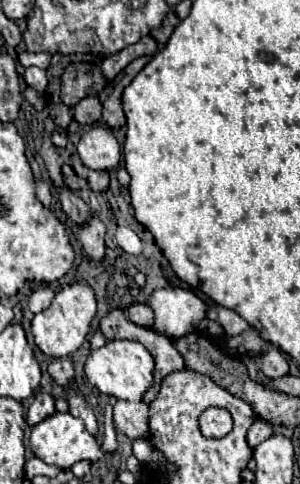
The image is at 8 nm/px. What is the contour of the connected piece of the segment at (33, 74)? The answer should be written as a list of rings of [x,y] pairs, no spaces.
[[[26,68],[26,74],[24,74],[24,80],[26,80],[26,84],[30,86],[30,88],[34,88],[34,90],[38,90],[38,92],[44,92],[46,90],[46,84],[48,84],[48,80],[46,80],[46,72],[42,70],[42,68]]]

